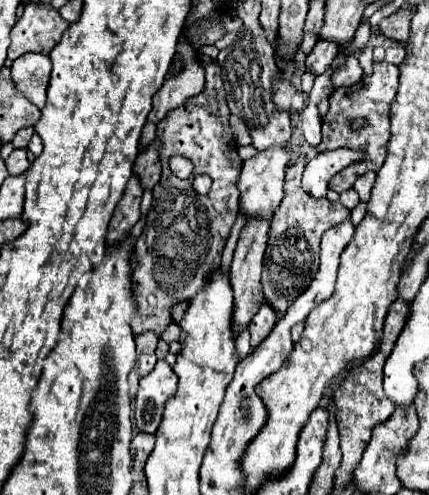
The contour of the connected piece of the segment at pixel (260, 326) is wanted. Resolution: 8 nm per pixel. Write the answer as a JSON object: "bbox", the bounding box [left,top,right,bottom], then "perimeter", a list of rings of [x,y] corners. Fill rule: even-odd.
{"bbox":[249,303,277,347],"perimeter":[[[263,303],[259,313],[253,317],[251,325],[249,325],[249,333],[251,333],[251,347],[257,347],[265,337],[267,331],[271,331],[271,327],[275,325],[277,313],[269,303]]]}

